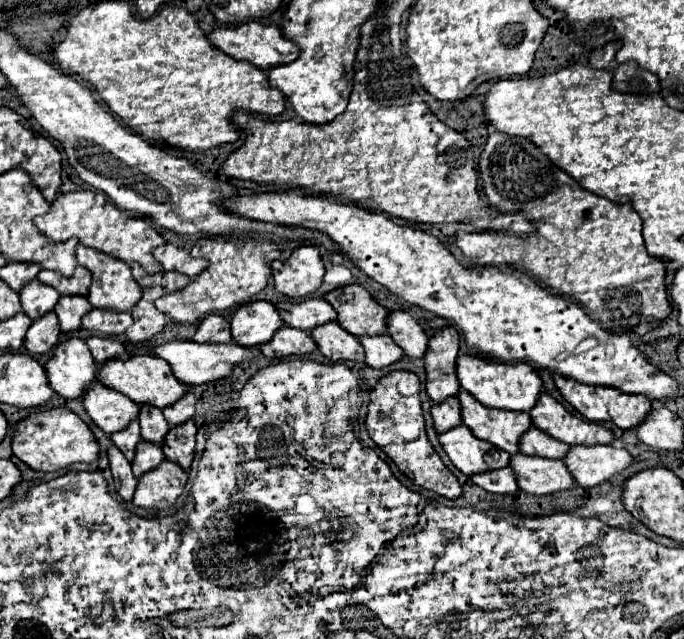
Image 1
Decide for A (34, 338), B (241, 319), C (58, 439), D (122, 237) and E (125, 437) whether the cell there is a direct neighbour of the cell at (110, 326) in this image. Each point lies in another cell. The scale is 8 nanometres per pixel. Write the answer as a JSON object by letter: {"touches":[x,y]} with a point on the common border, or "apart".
{"A":"apart","B":"apart","C":"apart","D":"apart","E":"apart"}

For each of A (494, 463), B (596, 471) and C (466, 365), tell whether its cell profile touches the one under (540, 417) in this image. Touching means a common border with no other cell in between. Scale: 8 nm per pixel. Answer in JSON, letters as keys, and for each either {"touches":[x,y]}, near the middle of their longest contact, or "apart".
{"A":"apart","B":{"touches":[590,445]},"C":{"touches":[535,402]}}

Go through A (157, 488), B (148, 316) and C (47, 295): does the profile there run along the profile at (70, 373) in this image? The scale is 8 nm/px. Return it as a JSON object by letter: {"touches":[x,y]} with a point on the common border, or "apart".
{"A":"apart","B":"apart","C":"apart"}

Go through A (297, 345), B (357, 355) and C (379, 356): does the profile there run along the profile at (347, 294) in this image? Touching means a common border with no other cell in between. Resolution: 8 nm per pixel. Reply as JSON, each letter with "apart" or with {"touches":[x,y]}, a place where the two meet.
{"A":"apart","B":{"touches":[347,330]},"C":{"touches":[372,335]}}

